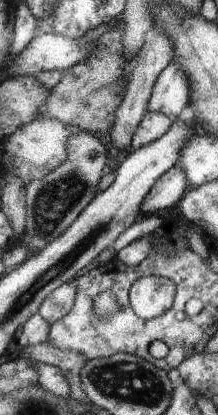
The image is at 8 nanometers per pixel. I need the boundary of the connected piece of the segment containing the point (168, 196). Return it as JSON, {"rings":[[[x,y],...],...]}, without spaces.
{"rings":[[[176,166],[168,170],[158,180],[145,200],[142,217],[161,214],[161,210],[177,207],[190,188],[192,186],[190,186],[187,173],[183,169]]]}

